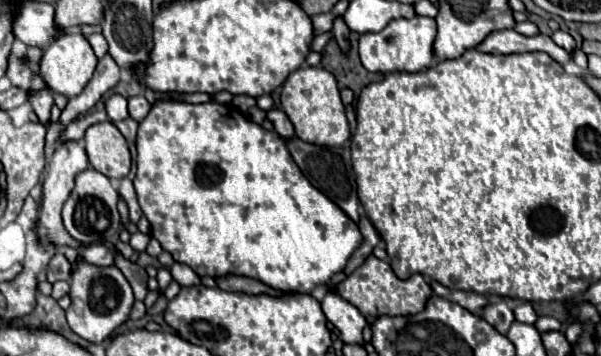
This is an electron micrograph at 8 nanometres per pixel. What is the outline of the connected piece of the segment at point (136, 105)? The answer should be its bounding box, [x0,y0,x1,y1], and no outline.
[129,96,151,122]

